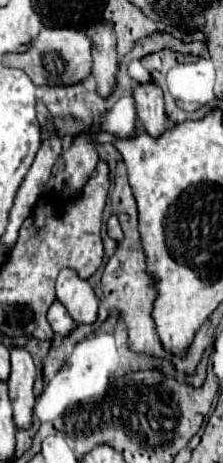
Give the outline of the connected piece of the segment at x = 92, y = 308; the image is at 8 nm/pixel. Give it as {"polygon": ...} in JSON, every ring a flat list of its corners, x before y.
{"polygon":[[63,269,57,277,57,299,65,305,69,315,79,323,93,323,97,319,99,299,93,287,81,279,73,269]]}

